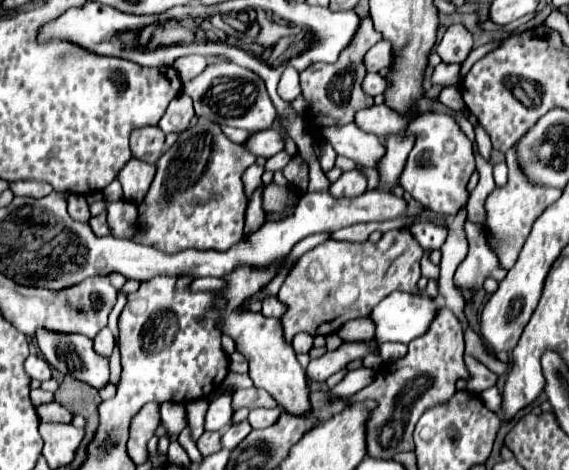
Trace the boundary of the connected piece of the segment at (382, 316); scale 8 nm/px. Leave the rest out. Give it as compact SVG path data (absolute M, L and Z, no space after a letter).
M394 292L384 298L368 314L374 322L374 342L380 346L384 342L402 342L422 336L432 322L432 302L426 294L414 296L404 292Z

